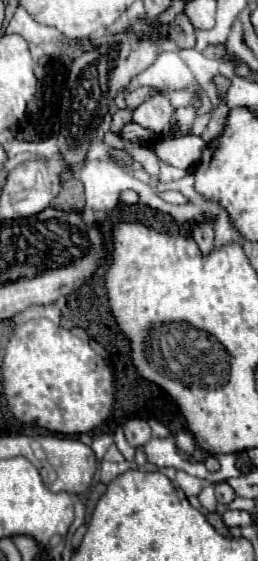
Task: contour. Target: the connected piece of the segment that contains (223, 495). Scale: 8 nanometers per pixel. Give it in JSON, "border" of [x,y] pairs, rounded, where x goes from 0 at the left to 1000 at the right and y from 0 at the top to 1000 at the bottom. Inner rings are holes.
{"border":[[[841,861],[833,865],[833,886],[841,886],[841,897],[888,900],[911,889],[911,875],[880,861]]]}

